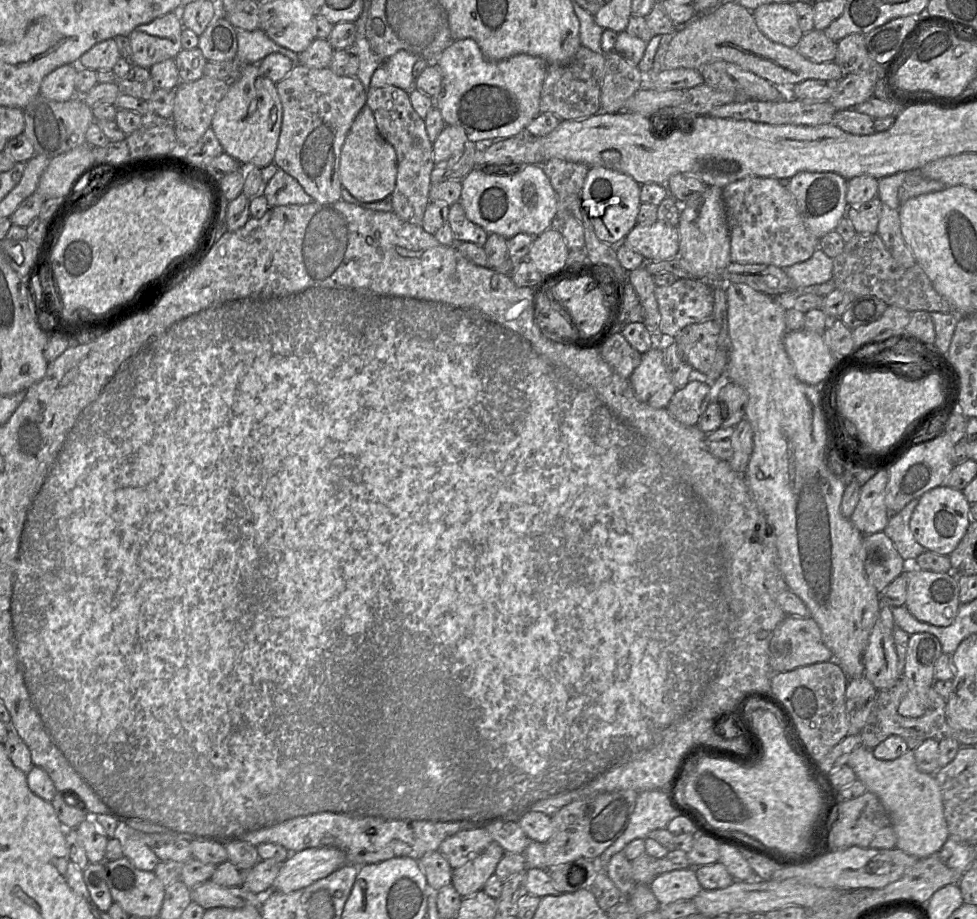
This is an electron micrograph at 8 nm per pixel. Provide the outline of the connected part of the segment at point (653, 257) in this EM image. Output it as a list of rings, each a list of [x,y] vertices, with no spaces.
[[[659,220],[651,225],[637,223],[621,243],[642,255],[646,262],[658,262],[679,255],[680,234],[678,227]]]

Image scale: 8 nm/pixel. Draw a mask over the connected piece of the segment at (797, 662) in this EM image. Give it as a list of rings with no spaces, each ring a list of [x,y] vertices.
[[[787,615],[776,628],[770,643],[772,673],[787,672],[801,666],[830,660],[834,660],[833,654],[824,644],[820,627],[812,618]]]

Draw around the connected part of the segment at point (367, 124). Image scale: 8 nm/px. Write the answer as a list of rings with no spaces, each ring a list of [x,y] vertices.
[[[365,105],[356,116],[340,154],[342,187],[362,202],[379,201],[391,195],[397,177],[396,152],[378,132],[372,110]]]

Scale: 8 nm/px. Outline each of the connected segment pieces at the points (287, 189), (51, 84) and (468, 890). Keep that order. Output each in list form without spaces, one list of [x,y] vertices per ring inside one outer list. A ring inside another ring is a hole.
[[[279,167],[273,177],[263,185],[263,195],[270,207],[307,204],[314,201],[295,178]]]
[[[66,64],[56,68],[42,80],[39,94],[58,102],[77,96],[75,79],[78,69],[78,64]]]
[[[492,841],[483,851],[474,855],[464,865],[453,869],[451,884],[462,898],[483,890],[485,883],[495,873],[505,851]]]

